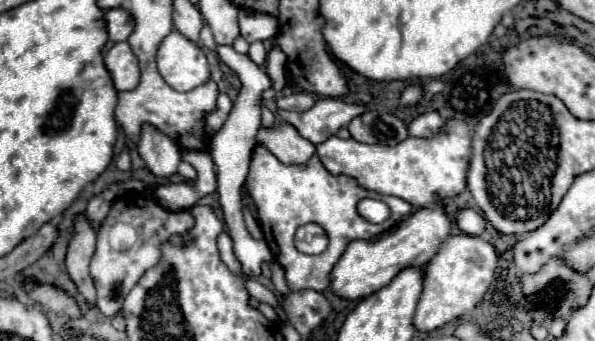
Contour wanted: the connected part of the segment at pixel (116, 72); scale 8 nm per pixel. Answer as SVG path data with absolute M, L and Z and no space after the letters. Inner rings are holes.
M127 41L115 43L105 53L105 65L115 81L117 91L131 91L139 83L139 63Z

